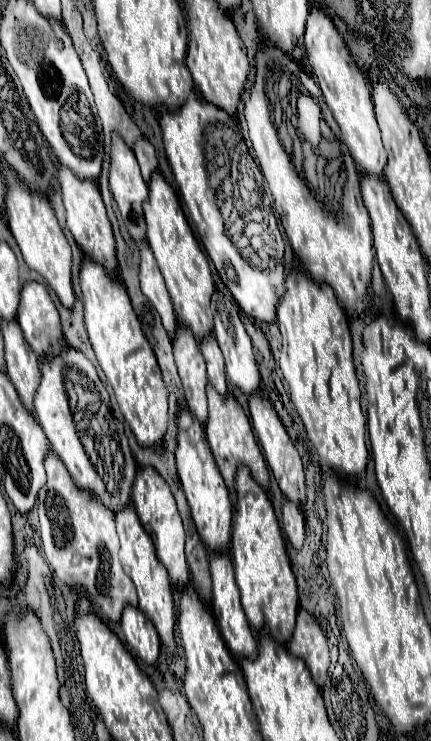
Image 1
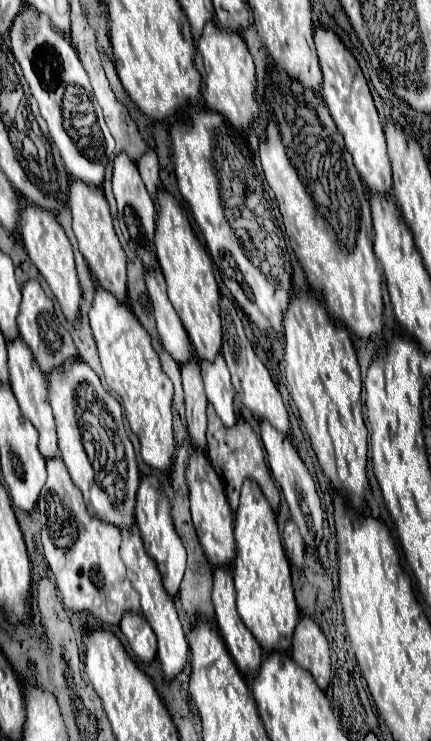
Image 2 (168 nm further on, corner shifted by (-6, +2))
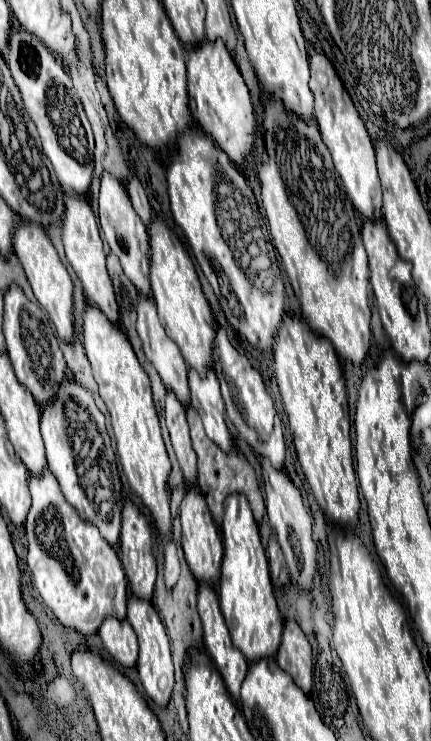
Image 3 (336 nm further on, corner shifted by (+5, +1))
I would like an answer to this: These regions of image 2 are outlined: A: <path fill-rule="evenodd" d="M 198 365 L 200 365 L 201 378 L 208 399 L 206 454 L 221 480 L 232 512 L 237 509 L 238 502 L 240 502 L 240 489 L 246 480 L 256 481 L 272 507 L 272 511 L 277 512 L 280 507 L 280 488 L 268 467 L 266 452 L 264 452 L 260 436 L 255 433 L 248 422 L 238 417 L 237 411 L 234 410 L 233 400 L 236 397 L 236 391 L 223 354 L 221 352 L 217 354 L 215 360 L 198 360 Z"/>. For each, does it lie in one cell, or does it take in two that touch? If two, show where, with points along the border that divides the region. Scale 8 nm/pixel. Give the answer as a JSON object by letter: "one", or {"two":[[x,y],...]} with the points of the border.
{"A":{"two":[[208,404],[214,408],[218,418],[226,426],[233,425],[237,416]]}}

